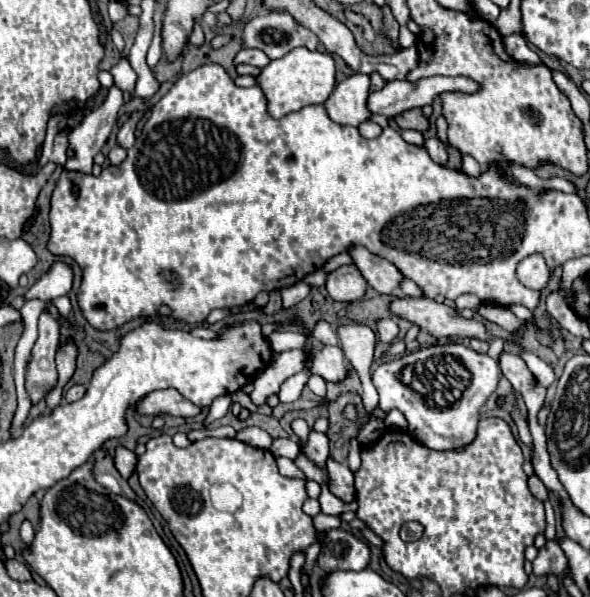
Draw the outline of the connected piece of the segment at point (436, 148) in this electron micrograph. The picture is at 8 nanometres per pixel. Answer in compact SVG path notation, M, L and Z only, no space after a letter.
M437 138L425 140L425 150L427 150L427 154L431 156L433 162L437 162L441 166L447 166L447 150L445 150L445 146Z

